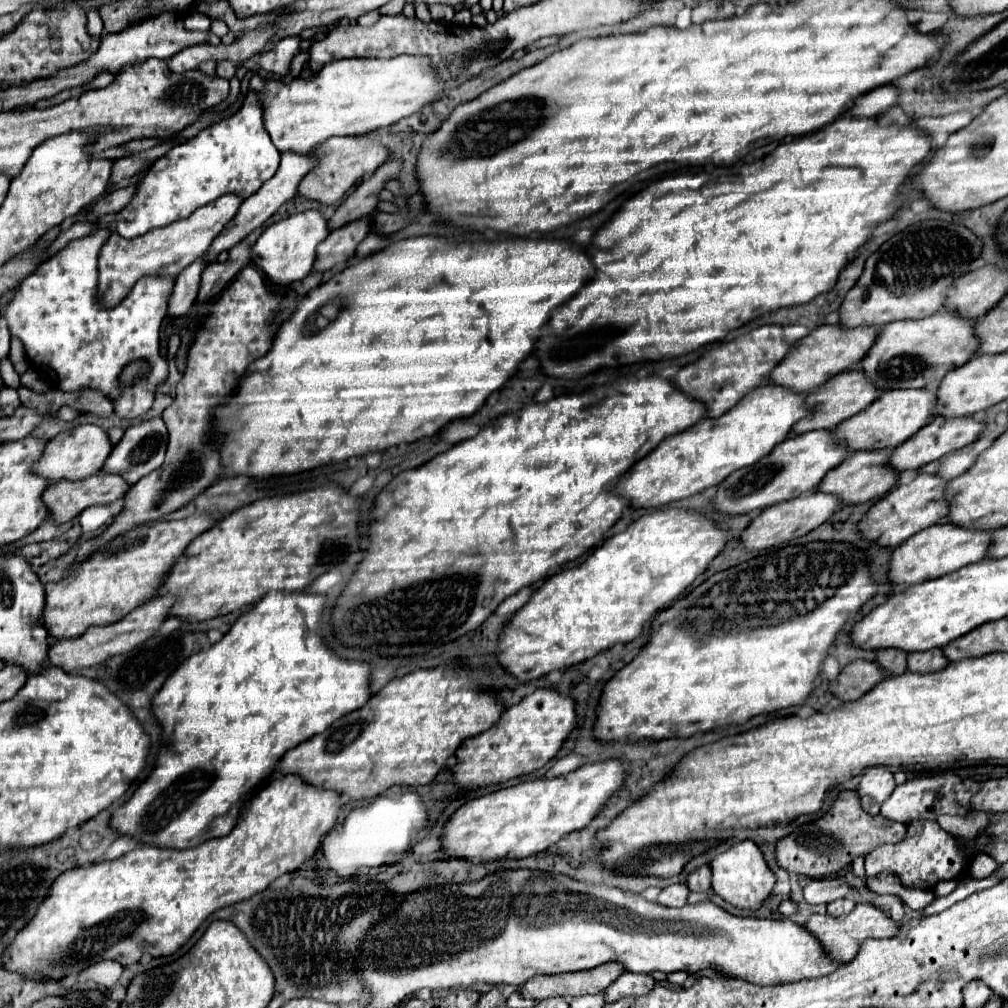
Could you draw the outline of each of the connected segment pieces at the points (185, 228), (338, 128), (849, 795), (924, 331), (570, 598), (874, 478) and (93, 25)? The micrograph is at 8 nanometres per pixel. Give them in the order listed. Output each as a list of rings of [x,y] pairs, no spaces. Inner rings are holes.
[[[222,195],[216,201],[200,207],[190,217],[174,221],[168,227],[148,231],[142,237],[122,239],[118,233],[110,233],[98,255],[98,299],[102,299],[106,307],[120,303],[130,293],[130,287],[142,279],[142,275],[170,275],[176,279],[182,269],[194,263],[194,259],[198,259],[210,247],[214,237],[236,215],[240,203],[242,199],[236,195]]]
[[[398,55],[392,59],[330,61],[310,79],[296,77],[290,83],[265,81],[254,75],[249,89],[258,96],[264,113],[264,129],[276,149],[304,155],[334,135],[364,135],[418,113],[444,93],[446,83],[440,81],[438,71],[430,67],[426,57]]]
[[[842,791],[832,809],[808,825],[798,827],[792,835],[776,845],[776,857],[782,869],[812,879],[830,877],[852,865],[856,857],[864,857],[884,843],[898,843],[906,837],[906,825],[890,821],[882,815],[870,815],[862,809],[856,791]]]
[[[940,311],[940,313],[924,317],[924,319],[896,321],[896,323],[884,325],[878,331],[878,339],[874,339],[874,347],[870,347],[870,351],[860,361],[858,367],[862,367],[862,371],[866,371],[866,375],[870,375],[870,379],[874,379],[874,383],[878,383],[880,391],[888,391],[888,389],[934,389],[934,385],[938,385],[950,369],[960,367],[968,359],[974,357],[974,351],[978,347],[978,339],[972,331],[972,325],[974,325],[972,321],[962,319],[954,311]]]
[[[666,509],[642,515],[622,533],[606,539],[586,557],[584,563],[548,577],[544,585],[532,593],[528,603],[512,615],[498,637],[498,663],[520,683],[526,683],[548,675],[550,671],[584,663],[616,643],[634,641],[652,615],[670,607],[672,601],[706,571],[708,563],[724,549],[726,539],[728,531],[718,529],[716,523],[694,511]]]
[[[886,449],[880,451],[856,451],[852,455],[848,455],[838,469],[834,467],[834,471],[826,473],[826,479],[822,479],[822,483],[818,485],[816,491],[830,491],[832,495],[838,495],[842,499],[842,505],[860,505],[872,499],[878,499],[882,495],[886,495],[896,483],[898,483],[898,473],[892,471],[890,467],[886,467],[890,453]]]
[[[96,9],[88,11],[88,31],[94,37],[100,37],[100,33],[102,33],[102,19],[100,19],[100,15],[98,15]]]

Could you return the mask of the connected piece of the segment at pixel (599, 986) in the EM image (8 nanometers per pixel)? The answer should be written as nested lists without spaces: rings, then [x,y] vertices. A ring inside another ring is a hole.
[[[604,963],[602,967],[594,967],[594,971],[540,975],[532,977],[526,985],[522,985],[520,993],[534,1001],[542,1001],[548,997],[594,995],[602,993],[622,973],[624,973],[622,963]]]

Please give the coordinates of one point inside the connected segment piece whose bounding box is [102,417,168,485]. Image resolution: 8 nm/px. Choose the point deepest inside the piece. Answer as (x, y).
(141, 450)

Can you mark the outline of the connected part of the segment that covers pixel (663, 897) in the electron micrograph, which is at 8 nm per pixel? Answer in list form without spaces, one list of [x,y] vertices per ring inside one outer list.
[[[670,885],[670,887],[662,889],[656,903],[664,905],[664,907],[682,907],[682,905],[686,905],[686,897],[688,897],[686,885]]]

